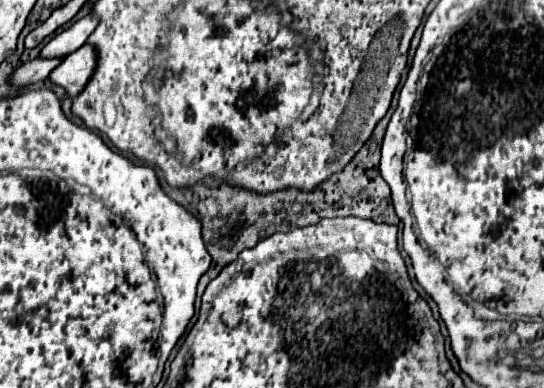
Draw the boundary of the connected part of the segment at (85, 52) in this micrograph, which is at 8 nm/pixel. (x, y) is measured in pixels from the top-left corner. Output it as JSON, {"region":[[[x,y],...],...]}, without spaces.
{"region":[[[89,43],[63,59],[63,63],[49,75],[55,85],[61,85],[69,97],[77,97],[97,69],[97,49]]]}

